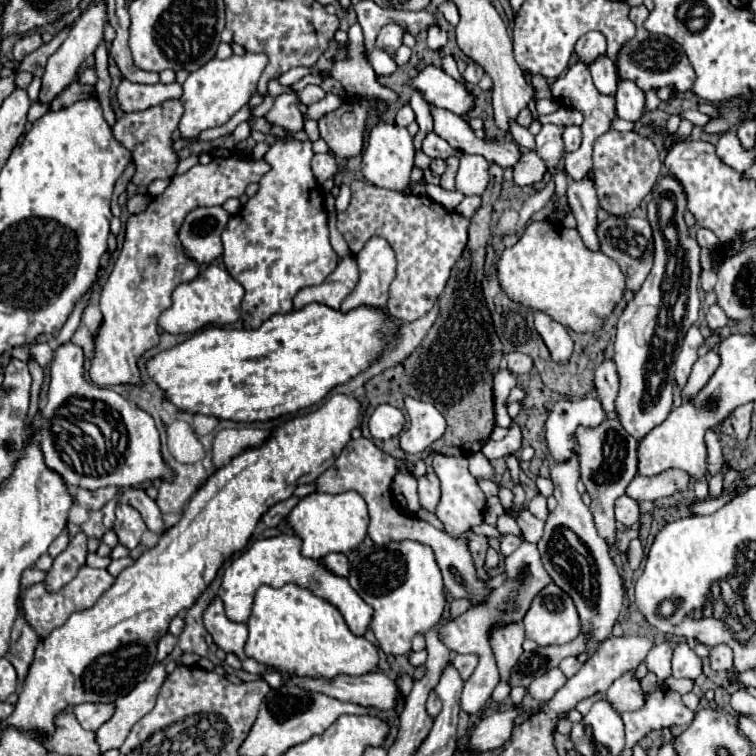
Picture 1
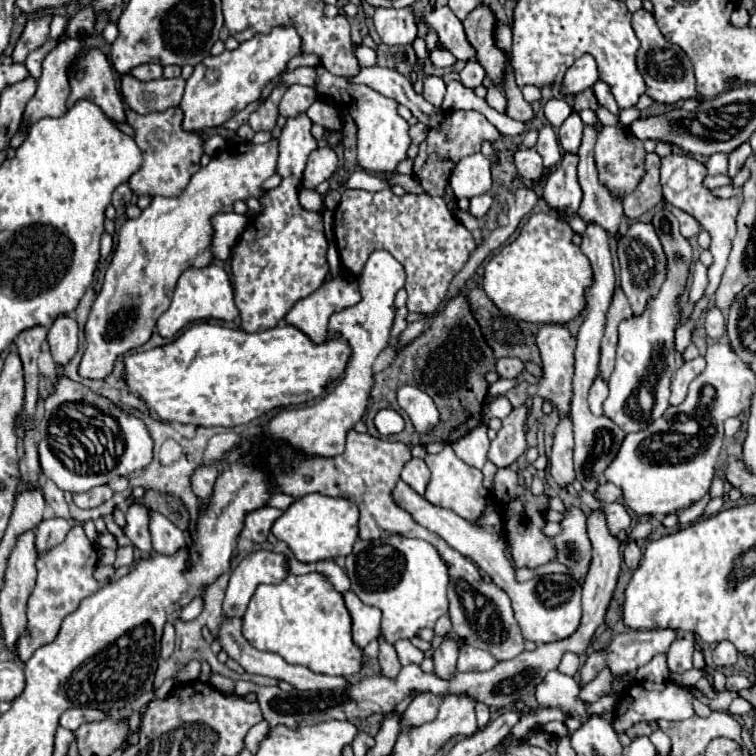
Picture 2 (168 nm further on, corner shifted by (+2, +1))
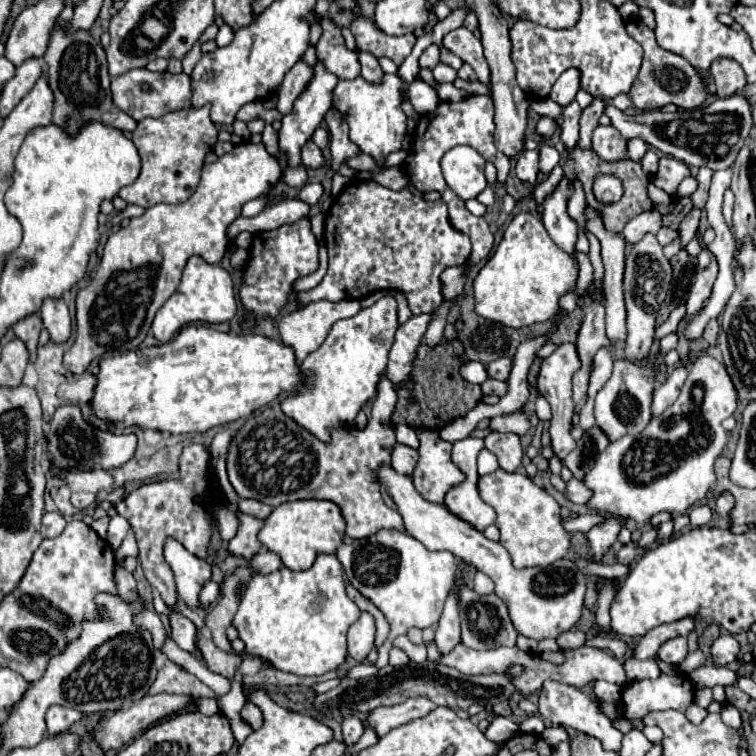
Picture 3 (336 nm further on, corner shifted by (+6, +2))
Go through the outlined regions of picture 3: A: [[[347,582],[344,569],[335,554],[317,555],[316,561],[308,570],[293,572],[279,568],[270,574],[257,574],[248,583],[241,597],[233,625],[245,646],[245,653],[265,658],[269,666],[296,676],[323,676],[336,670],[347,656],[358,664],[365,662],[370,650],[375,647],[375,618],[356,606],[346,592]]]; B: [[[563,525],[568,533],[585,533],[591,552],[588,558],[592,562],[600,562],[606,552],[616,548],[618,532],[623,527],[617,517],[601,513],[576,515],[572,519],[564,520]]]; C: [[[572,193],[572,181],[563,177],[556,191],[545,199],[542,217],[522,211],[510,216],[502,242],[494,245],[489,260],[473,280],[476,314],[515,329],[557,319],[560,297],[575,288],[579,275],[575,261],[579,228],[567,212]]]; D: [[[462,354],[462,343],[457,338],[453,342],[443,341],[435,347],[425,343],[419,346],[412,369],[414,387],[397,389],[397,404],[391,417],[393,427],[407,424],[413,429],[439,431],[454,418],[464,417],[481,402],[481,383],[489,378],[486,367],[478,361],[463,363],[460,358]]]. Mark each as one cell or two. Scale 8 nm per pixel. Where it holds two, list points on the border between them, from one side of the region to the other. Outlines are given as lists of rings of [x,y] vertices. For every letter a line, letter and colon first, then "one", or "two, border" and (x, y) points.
A: two, border (362, 611), (347, 629), (347, 655)
B: two, border (608, 516), (604, 521), (593, 525), (585, 533)
C: two, border (541, 217), (543, 227), (549, 237), (574, 259)
D: two, border (462, 362), (458, 372), (466, 380), (480, 385)

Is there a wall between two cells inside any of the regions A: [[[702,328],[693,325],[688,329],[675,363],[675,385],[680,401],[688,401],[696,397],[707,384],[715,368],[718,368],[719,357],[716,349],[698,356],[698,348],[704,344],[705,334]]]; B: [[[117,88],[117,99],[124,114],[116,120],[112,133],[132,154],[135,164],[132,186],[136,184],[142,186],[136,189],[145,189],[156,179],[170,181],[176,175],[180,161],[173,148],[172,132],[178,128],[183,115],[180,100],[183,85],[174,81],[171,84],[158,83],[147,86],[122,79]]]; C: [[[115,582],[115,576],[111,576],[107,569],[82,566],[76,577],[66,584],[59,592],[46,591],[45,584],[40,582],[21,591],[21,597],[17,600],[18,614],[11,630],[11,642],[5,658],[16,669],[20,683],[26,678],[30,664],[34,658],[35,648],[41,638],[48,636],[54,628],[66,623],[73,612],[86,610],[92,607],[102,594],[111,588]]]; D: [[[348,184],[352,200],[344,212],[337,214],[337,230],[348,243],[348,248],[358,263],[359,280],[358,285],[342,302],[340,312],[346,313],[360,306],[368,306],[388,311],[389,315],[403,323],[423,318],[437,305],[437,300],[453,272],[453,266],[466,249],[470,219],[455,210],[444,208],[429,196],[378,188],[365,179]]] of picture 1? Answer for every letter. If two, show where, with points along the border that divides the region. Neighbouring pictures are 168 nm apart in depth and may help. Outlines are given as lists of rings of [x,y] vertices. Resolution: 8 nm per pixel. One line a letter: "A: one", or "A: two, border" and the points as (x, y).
A: two, border (698, 356), (691, 365), (685, 383), (679, 390)
B: two, border (179, 99), (167, 99), (162, 103), (140, 111), (127, 111), (124, 113)
C: two, border (20, 598), (24, 617), (40, 638)
D: two, border (354, 256), (374, 236), (381, 237), (394, 252), (396, 275), (388, 291), (388, 310)

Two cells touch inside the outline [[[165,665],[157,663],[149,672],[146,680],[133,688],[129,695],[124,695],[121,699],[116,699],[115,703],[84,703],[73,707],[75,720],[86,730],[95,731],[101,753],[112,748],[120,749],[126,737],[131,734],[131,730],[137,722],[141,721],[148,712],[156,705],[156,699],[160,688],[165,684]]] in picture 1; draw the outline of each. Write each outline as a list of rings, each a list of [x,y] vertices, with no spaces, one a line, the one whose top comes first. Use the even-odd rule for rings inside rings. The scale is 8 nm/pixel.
[[[157,663],[144,682],[134,687],[129,695],[115,700],[114,715],[95,731],[101,753],[122,747],[134,724],[141,721],[156,705],[160,688],[165,684],[165,677],[165,665]]]
[[[84,703],[73,707],[75,720],[86,730],[97,731],[114,715],[115,703]]]

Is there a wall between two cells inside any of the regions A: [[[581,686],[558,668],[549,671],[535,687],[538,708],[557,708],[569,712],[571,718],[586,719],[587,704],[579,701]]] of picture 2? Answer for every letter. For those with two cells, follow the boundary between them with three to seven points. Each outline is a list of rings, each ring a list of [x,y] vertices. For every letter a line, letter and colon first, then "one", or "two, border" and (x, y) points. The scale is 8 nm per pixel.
A: one

